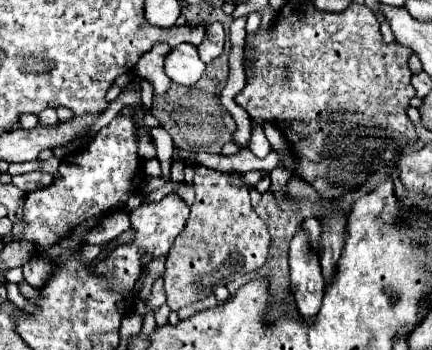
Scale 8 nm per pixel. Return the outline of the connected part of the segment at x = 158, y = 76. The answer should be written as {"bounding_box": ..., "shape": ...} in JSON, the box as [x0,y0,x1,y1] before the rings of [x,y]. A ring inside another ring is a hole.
{"bounding_box":[136,45,170,99],"shape":[[[156,45],[152,51],[148,51],[148,55],[144,55],[140,59],[140,63],[136,65],[136,75],[148,79],[154,85],[154,99],[162,97],[168,89],[170,89],[170,79],[164,73],[164,59],[170,53],[168,45]]]}

